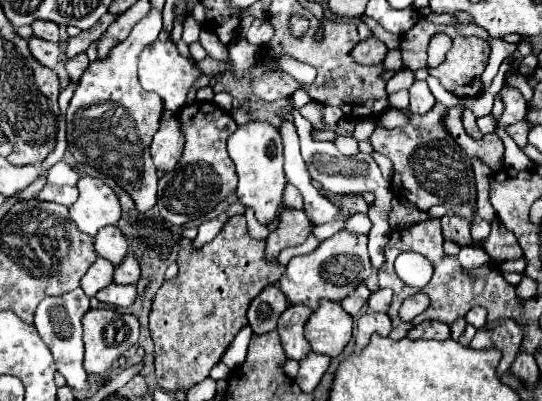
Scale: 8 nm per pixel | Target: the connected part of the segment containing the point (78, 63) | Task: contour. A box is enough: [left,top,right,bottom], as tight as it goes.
[66,53,90,83]

